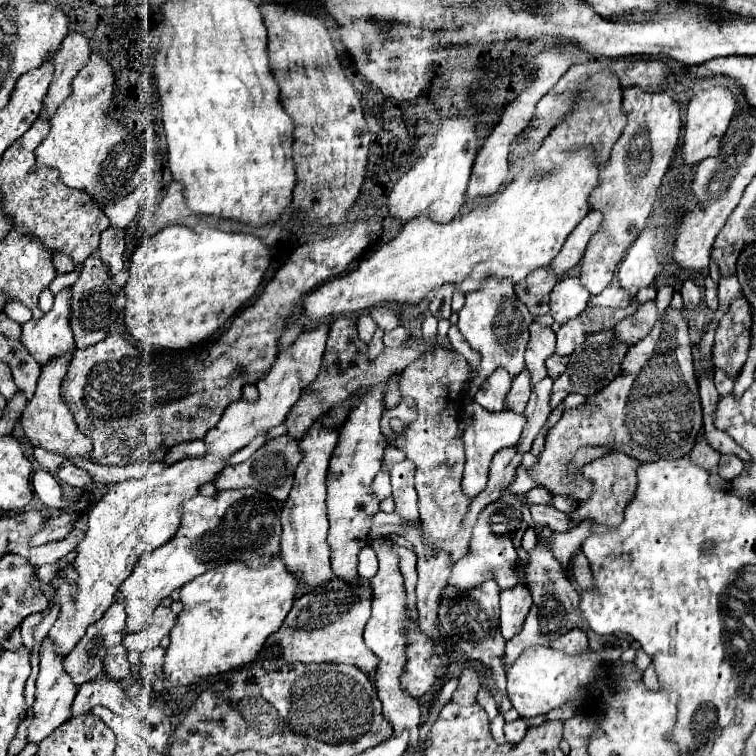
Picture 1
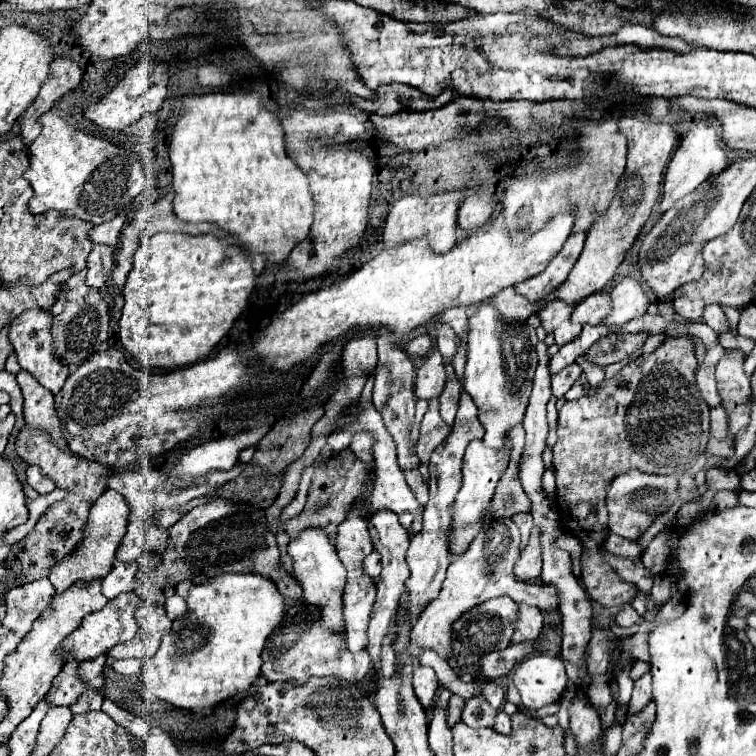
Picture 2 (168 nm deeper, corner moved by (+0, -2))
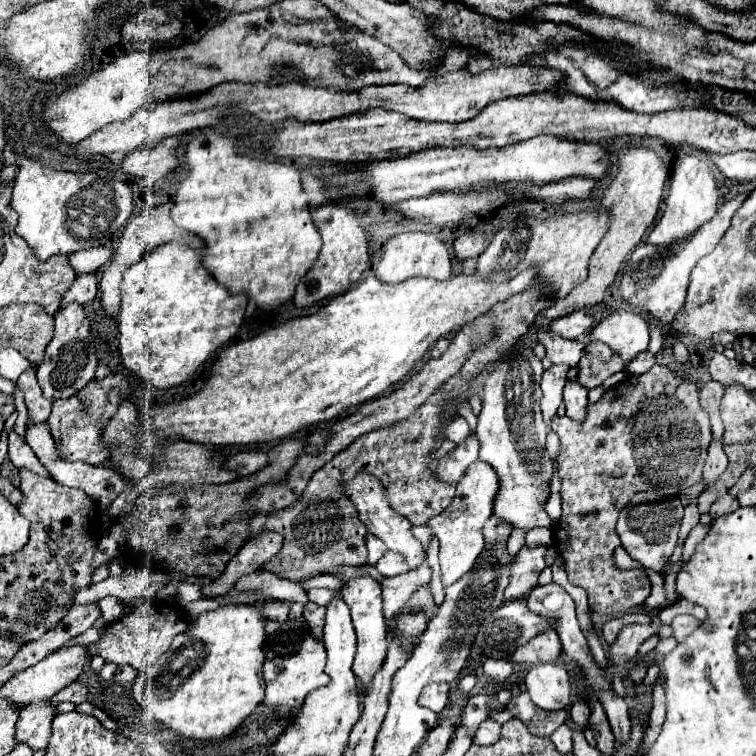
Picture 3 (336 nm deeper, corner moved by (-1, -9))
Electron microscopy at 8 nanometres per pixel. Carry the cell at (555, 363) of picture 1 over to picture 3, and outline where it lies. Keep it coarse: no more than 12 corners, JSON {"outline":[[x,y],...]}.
{"outline":[[568,382],[564,388],[566,416],[586,420],[588,390]]}

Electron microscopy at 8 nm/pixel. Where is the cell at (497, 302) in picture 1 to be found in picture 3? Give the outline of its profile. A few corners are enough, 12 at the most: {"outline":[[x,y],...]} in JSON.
{"outline":[[542,362],[486,370],[476,436],[500,480],[492,512],[552,526]]}

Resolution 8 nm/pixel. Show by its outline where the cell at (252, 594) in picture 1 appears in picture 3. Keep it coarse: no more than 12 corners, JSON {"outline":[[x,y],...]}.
{"outline":[[254,606],[200,614],[132,694],[188,740],[264,700]]}

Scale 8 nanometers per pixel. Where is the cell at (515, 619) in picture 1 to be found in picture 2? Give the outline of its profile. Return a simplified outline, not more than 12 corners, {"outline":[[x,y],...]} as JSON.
{"outline":[[519,605],[511,641],[539,637],[545,617],[533,605]]}

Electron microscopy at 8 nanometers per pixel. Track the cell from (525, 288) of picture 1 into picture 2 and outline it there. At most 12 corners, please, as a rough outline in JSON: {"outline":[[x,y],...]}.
{"outline":[[513,287],[491,301],[507,321],[525,321],[535,315],[529,303]]}

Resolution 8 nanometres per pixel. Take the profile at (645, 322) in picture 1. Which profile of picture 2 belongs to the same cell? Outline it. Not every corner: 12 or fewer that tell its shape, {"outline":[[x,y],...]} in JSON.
{"outline":[[611,333],[587,351],[607,367],[641,351],[649,333]]}

